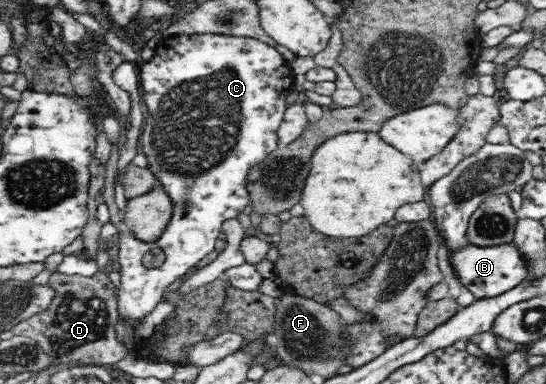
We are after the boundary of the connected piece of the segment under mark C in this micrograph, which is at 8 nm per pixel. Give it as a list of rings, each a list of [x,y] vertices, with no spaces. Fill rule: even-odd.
[[[213,33],[190,35],[163,34],[154,48],[153,58],[151,58],[151,61],[147,61],[140,71],[139,84],[140,95],[143,98],[143,102],[147,105],[149,117],[145,118],[144,121],[145,125],[143,127],[143,133],[140,135],[138,152],[147,155],[149,170],[151,170],[155,178],[165,187],[165,191],[169,193],[169,197],[173,200],[174,214],[167,228],[163,231],[163,234],[160,234],[160,237],[155,239],[155,242],[145,242],[137,238],[135,233],[128,228],[118,232],[115,264],[120,280],[118,293],[116,294],[116,311],[118,312],[118,320],[130,326],[132,332],[139,330],[143,319],[147,318],[155,310],[155,306],[160,303],[164,296],[165,288],[175,282],[175,280],[181,278],[192,266],[195,266],[197,262],[205,258],[215,248],[215,240],[219,238],[219,232],[222,231],[221,223],[227,220],[227,218],[236,218],[250,204],[250,194],[247,190],[247,174],[249,174],[249,170],[253,166],[258,165],[259,162],[263,162],[267,158],[267,155],[279,146],[279,133],[277,133],[277,130],[279,130],[279,126],[283,122],[286,111],[285,97],[293,91],[295,86],[295,75],[288,62],[285,61],[285,58],[281,56],[274,46],[269,46],[266,42],[261,42],[257,38]],[[153,248],[161,248],[161,252],[165,254],[165,261],[161,266],[147,269],[143,267],[143,258]]]

